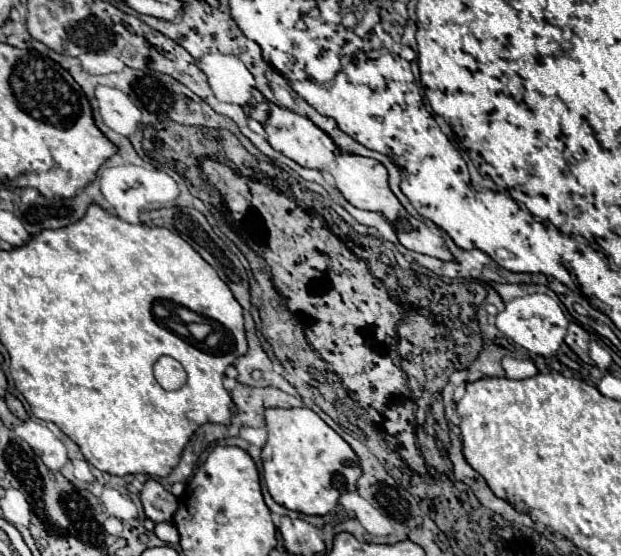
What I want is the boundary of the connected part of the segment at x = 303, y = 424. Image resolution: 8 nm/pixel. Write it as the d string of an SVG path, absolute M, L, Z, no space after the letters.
M267 408L265 422L267 422L269 438L261 450L263 478L265 478L269 494L273 496L273 500L277 504L281 504L289 510L303 512L303 514L323 516L335 508L335 504L343 492L355 490L357 476L361 476L359 460L357 460L355 452L351 450L351 446L331 426L327 426L327 422L323 422L319 418L319 414L315 414L309 408Z

